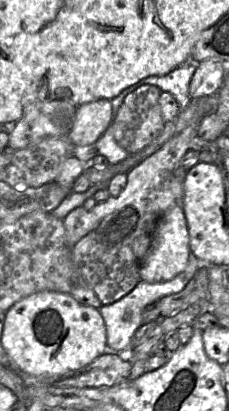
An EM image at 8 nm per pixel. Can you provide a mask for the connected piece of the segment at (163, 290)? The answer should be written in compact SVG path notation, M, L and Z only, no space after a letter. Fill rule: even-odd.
M191 253L186 268L173 279L159 283L148 283L141 280L133 290L123 298L109 305L102 305L99 310L106 328L107 351L131 351L130 345L132 338L137 329L143 325L142 313L144 309L156 303L162 297L182 291L192 279L198 268L199 260Z

